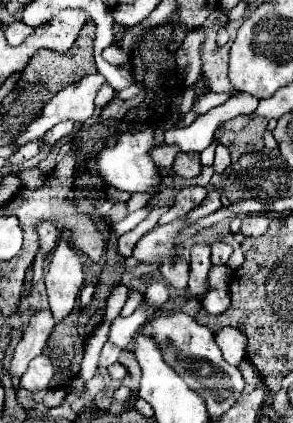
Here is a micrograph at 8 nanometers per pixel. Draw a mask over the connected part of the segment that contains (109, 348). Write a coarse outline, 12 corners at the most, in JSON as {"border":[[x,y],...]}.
{"border":[[106,343],[100,353],[100,367],[118,363],[122,349]]}

